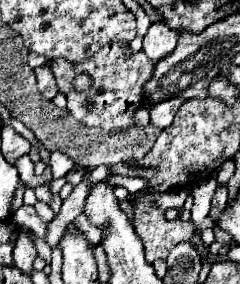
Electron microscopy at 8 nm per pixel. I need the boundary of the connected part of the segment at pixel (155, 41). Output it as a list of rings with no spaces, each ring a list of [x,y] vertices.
[[[154,22],[148,28],[148,34],[144,36],[144,54],[152,62],[158,62],[162,56],[172,52],[172,48],[176,46],[176,40],[178,36],[174,30],[170,30],[164,22]]]

